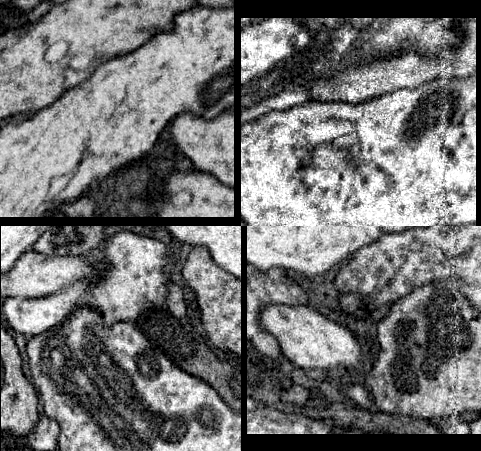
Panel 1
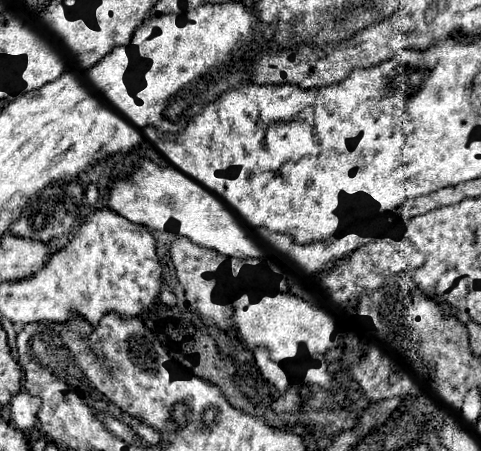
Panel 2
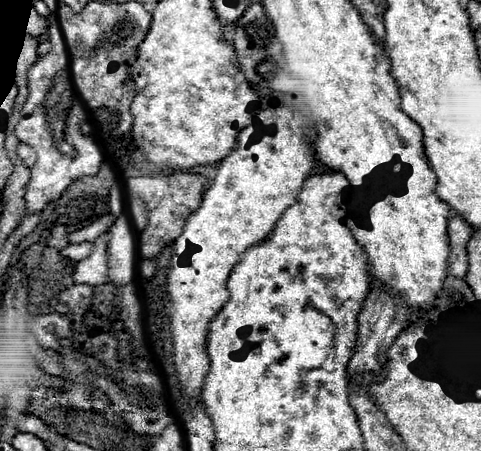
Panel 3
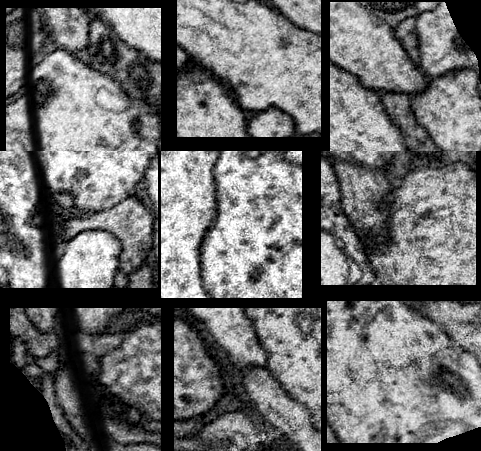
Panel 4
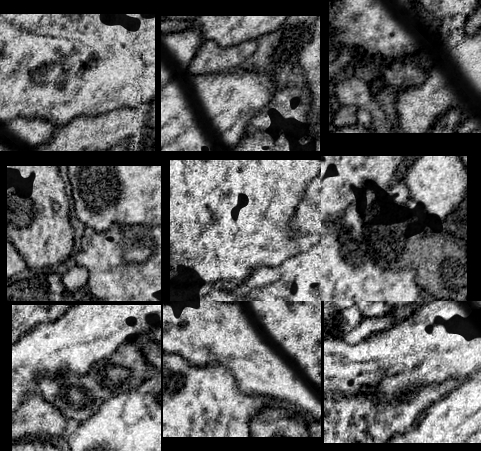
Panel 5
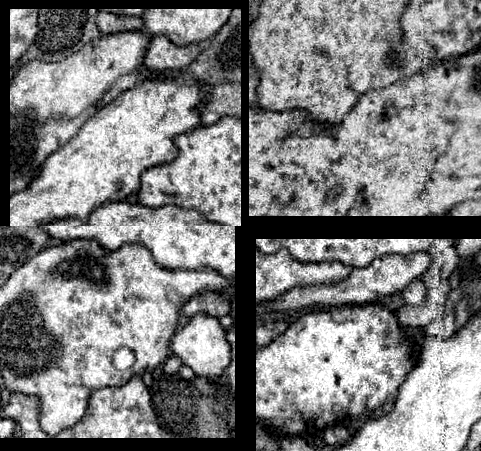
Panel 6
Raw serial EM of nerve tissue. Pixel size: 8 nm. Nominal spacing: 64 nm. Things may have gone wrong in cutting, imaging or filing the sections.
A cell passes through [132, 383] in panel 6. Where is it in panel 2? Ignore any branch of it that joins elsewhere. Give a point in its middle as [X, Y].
[87, 373]

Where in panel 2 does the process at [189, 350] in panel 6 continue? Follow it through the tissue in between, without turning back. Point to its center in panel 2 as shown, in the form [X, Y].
[292, 331]

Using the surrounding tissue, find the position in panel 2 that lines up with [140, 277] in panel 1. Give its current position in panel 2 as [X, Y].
[124, 261]

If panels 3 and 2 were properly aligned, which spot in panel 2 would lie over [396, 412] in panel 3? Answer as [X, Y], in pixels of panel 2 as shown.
[344, 31]

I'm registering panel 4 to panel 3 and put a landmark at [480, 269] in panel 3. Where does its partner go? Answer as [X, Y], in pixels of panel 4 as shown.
[441, 130]

